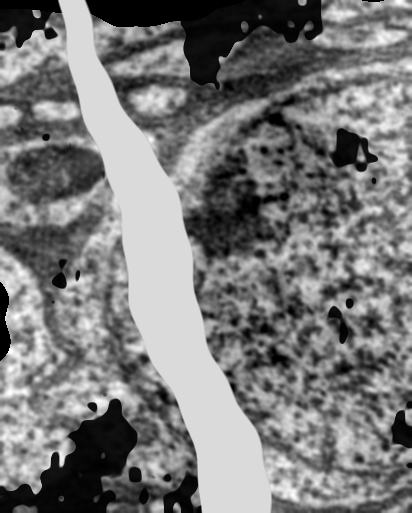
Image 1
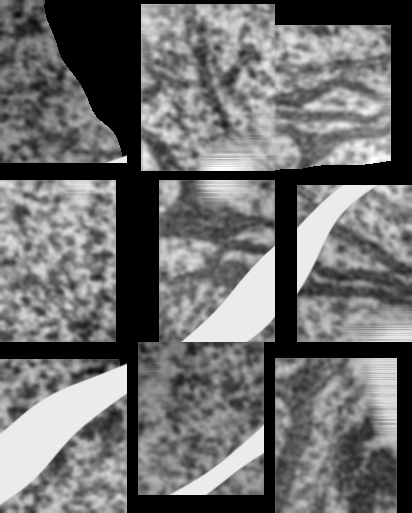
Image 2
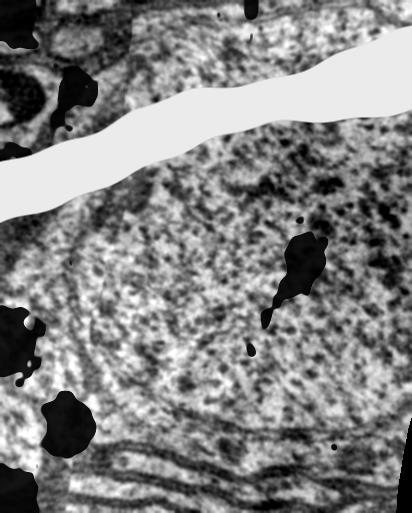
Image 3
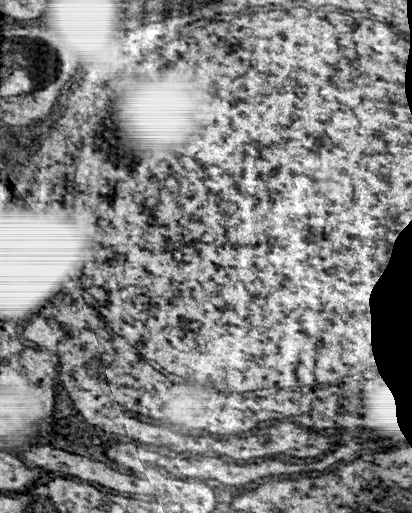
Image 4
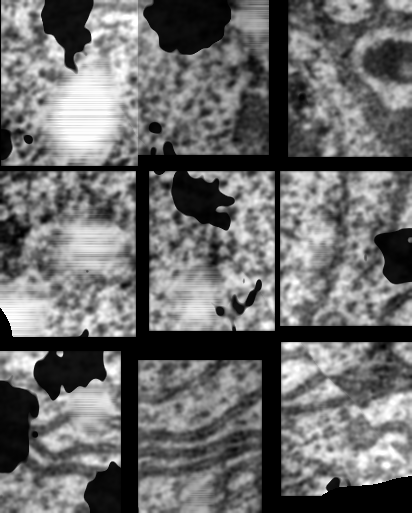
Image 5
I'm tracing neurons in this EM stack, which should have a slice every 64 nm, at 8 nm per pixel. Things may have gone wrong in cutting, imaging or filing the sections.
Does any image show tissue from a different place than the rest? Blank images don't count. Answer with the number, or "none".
none

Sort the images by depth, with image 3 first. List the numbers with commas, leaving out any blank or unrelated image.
3, 4, 1, 5, 2

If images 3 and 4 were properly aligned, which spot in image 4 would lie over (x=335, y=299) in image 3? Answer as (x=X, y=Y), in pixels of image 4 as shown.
(x=331, y=258)

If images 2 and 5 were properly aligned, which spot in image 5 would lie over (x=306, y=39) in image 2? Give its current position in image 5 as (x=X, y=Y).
(x=113, y=361)

